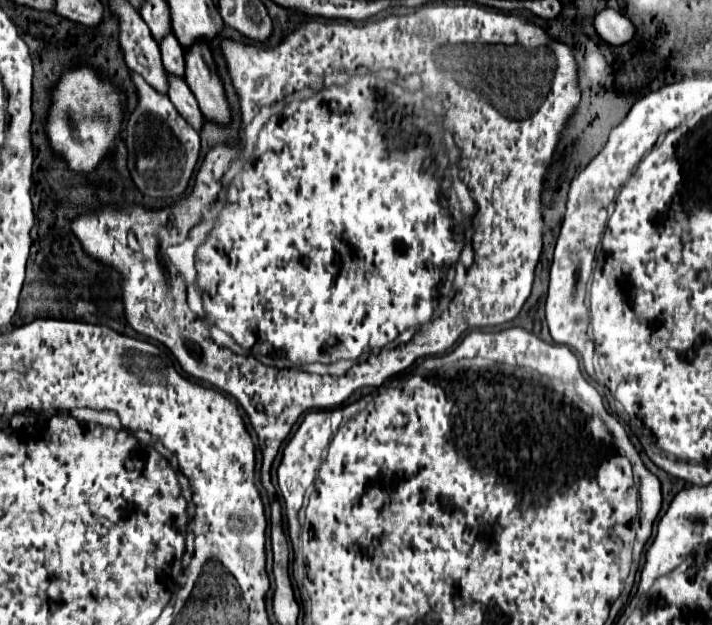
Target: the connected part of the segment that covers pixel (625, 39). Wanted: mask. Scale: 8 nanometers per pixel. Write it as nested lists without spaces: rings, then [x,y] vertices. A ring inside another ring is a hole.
[[[613,9],[599,11],[593,19],[593,25],[603,41],[609,45],[625,45],[635,37],[633,23]]]

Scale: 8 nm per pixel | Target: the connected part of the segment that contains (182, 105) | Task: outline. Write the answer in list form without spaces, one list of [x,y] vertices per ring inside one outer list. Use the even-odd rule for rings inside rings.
[[[169,75],[169,99],[175,109],[183,115],[183,119],[193,125],[195,131],[203,129],[203,115],[197,107],[195,95],[189,91],[187,83],[175,75]]]

